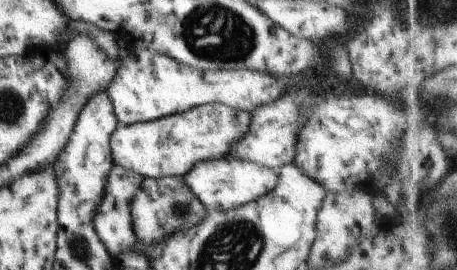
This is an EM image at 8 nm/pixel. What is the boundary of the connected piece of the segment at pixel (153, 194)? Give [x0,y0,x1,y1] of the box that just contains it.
[129,176,205,246]

